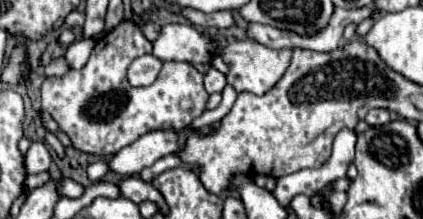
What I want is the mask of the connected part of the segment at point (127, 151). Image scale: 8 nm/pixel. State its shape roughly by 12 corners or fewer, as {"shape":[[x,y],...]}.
{"shape":[[151,131],[109,161],[121,177],[137,175],[181,147],[179,133]]}

